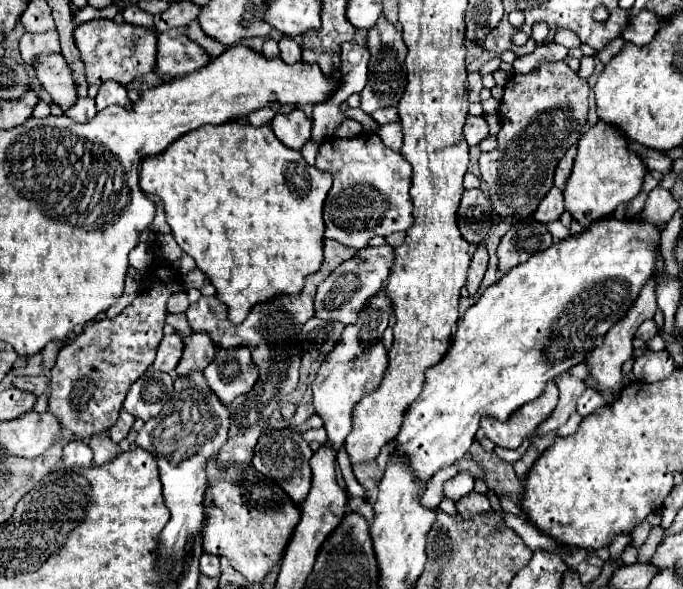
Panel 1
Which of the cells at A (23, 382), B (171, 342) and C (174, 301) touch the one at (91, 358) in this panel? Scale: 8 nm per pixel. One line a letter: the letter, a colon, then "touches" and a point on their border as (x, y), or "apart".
A: touches (48, 384)
B: touches (156, 351)
C: touches (169, 297)

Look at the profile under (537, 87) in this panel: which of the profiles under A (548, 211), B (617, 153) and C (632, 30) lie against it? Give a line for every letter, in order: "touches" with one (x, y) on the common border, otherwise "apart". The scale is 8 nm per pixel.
A: touches (541, 200)
B: touches (581, 136)
C: apart

